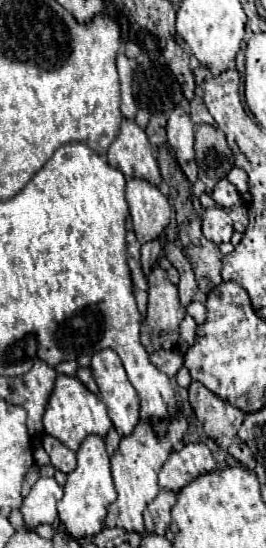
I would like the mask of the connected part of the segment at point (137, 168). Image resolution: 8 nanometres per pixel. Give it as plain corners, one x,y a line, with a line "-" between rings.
123,119
117,139
107,151
108,162
125,177
141,177
159,185
159,165
153,157
153,147
145,131
131,119

